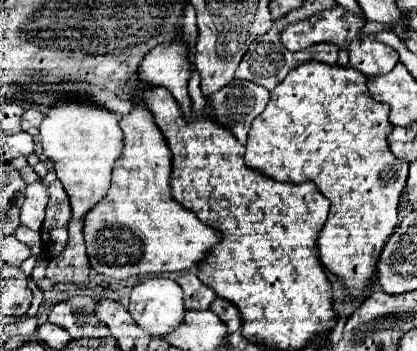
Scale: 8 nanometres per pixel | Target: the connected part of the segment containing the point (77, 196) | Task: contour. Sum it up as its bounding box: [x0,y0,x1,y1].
[40,101,124,219]

